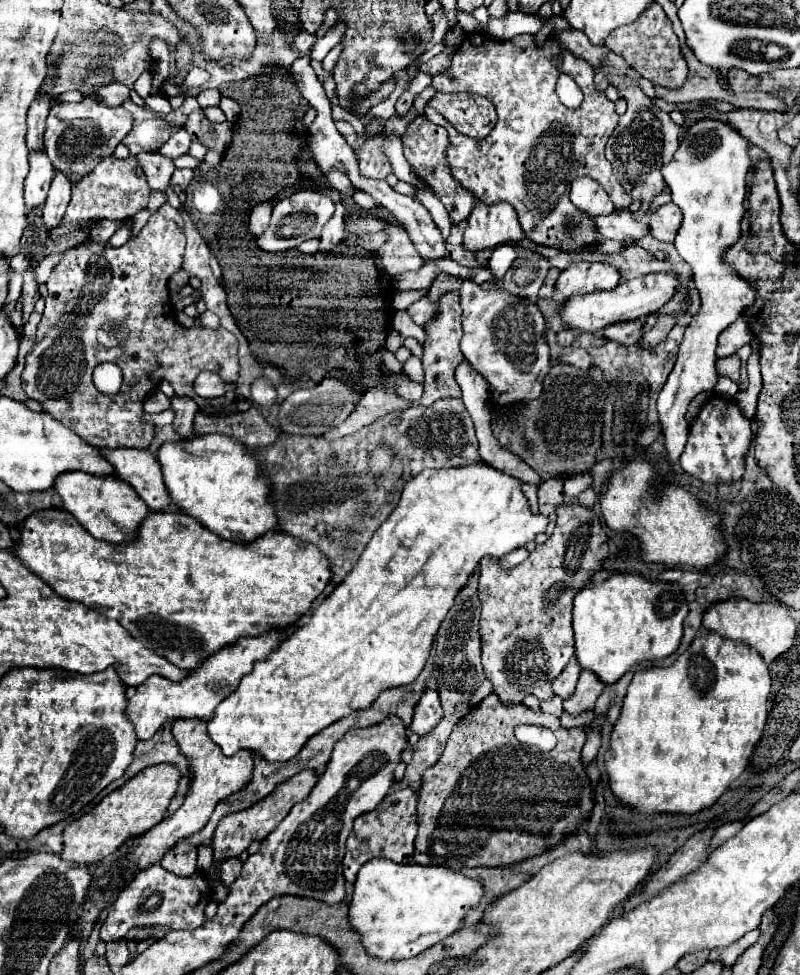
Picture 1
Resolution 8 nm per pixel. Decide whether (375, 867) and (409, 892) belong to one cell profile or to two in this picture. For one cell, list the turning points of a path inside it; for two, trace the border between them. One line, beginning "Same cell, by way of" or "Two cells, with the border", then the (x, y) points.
Same cell, by way of (393, 882)

